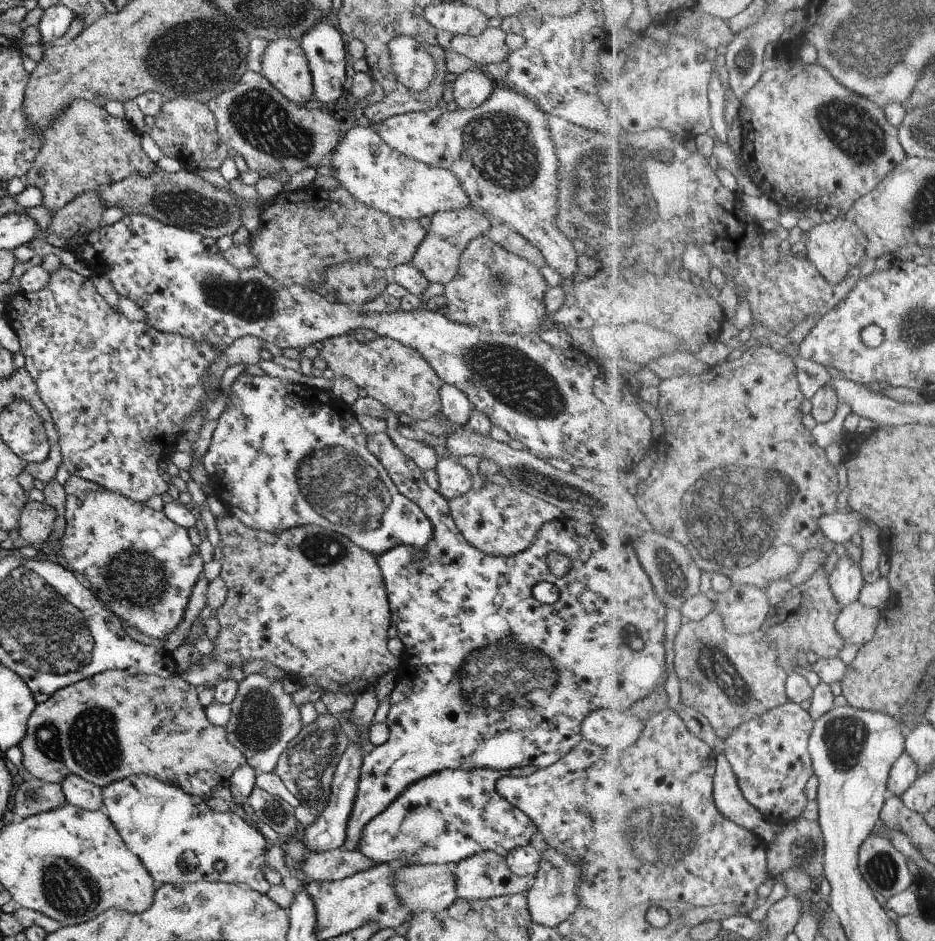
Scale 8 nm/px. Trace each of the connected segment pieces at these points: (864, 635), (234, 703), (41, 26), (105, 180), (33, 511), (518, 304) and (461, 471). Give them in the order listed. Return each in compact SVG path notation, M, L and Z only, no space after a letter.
M858 601L842 606L835 628L843 645L854 643L861 648L869 644L876 637L883 613L877 607L868 607Z
M251 673L238 682L235 698L230 702L230 715L225 724L227 742L245 757L257 773L271 773L280 752L302 727L299 707L285 694L281 683L262 673Z
M61 4L52 5L45 9L36 25L40 34L40 46L49 48L49 44L53 40L61 38L67 32L67 27L71 24L71 20L76 17L71 10Z
M77 99L44 130L25 183L39 188L41 206L55 212L81 193L119 182L133 173L147 175L155 164L143 153L139 137L125 119L113 118L103 107Z
M30 501L22 506L18 518L18 543L41 547L49 539L56 510L49 505Z
M485 234L475 237L466 244L461 251L455 276L443 287L446 300L443 314L453 322L476 326L479 331L493 334L521 332L537 337L542 320L549 317L544 307L544 294L548 285L539 274L538 268L506 251L499 244L489 240Z
M447 456L440 458L433 469L437 473L437 492L447 500L464 495L471 489L471 477L464 467L461 467L456 458Z

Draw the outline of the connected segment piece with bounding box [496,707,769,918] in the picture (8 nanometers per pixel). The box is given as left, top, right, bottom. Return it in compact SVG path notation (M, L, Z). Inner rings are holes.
M667 707L648 720L644 732L636 744L625 750L606 749L582 738L562 759L547 768L537 769L533 774L526 777L501 777L496 779L496 792L529 817L529 820L537 827L538 832L541 832L543 840L549 847L563 853L580 869L580 881L577 882L576 886L577 902L581 906L588 907L589 910L594 911L599 918L608 918L613 914L624 916L628 911L633 910L634 906L641 906L645 903L661 904L662 902L675 902L676 900L684 900L693 907L734 904L740 908L741 914L749 914L762 902L757 898L759 886L769 884L767 852L765 852L767 842L758 837L753 831L747 830L745 827L733 822L732 819L727 818L716 805L714 778L716 777L718 753L719 750L693 734L692 730L689 730L689 727L685 724L684 719L675 710ZM583 766L585 766L585 774L589 774L591 778L605 780L605 786L611 786L611 784L621 786L623 784L623 796L627 796L627 772L629 772L629 796L639 798L639 800L646 800L645 806L635 810L631 816L605 816L603 812L593 812L593 810L601 810L601 808L599 808L599 804L583 804Z

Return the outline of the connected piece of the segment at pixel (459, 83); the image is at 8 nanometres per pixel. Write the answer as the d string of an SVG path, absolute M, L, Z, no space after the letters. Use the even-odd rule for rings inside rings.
M478 66L456 74L451 89L452 100L459 108L473 108L483 104L491 94L495 82Z

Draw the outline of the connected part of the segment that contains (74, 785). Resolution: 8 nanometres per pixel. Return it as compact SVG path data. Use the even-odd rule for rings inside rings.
M75 775L66 776L59 784L67 804L86 811L100 810L102 794L98 786Z

